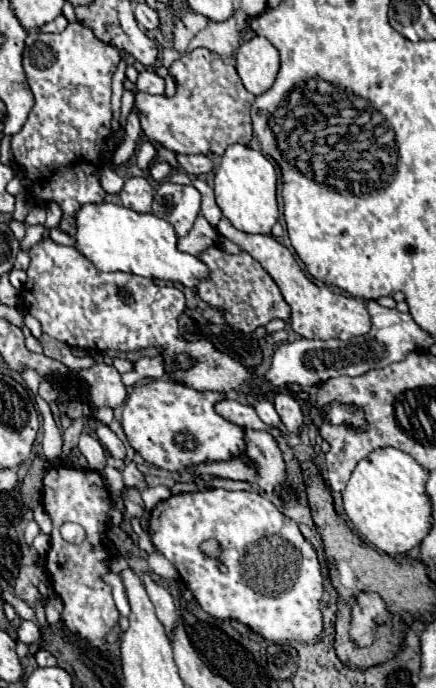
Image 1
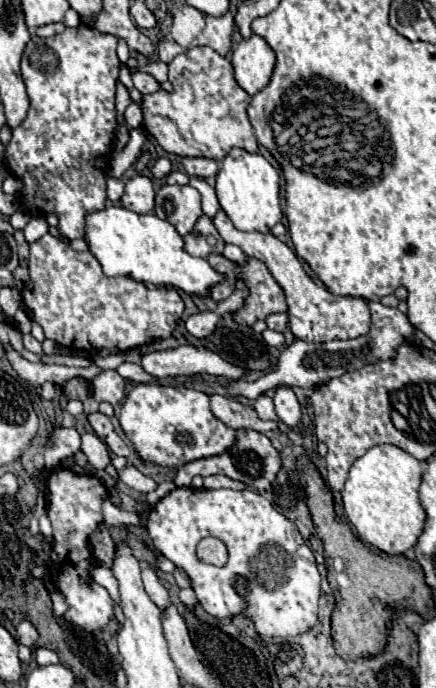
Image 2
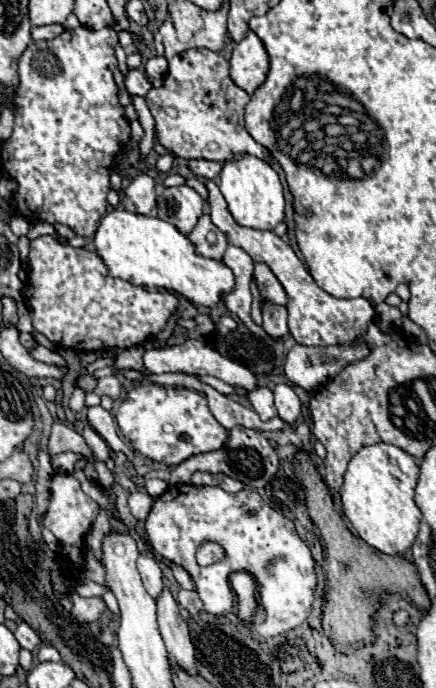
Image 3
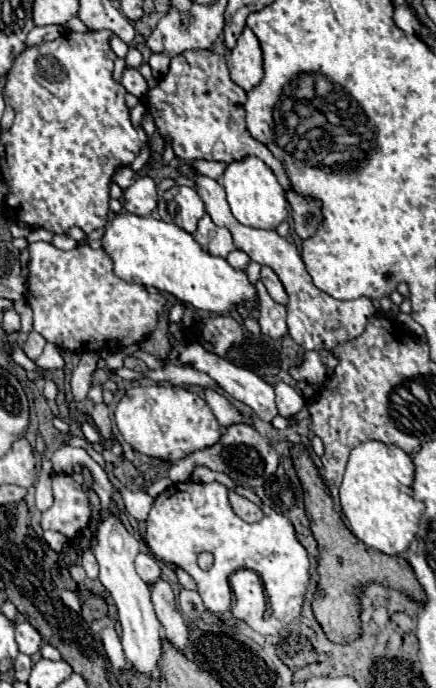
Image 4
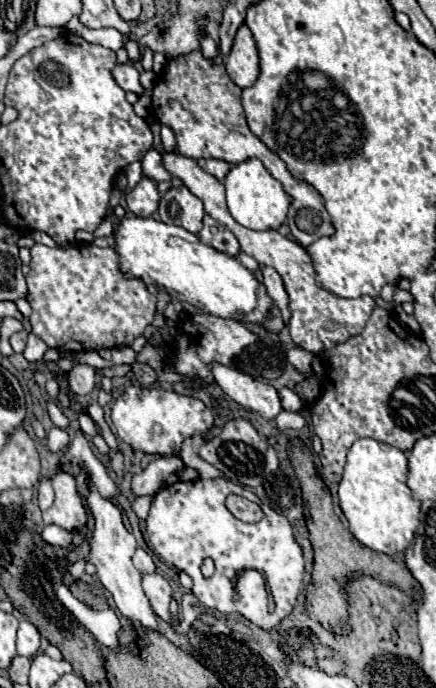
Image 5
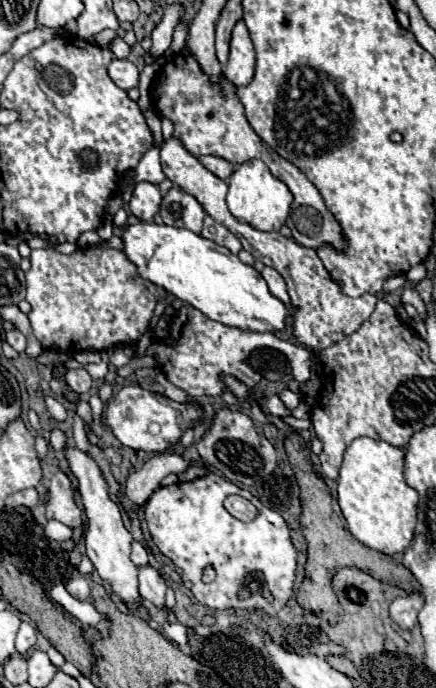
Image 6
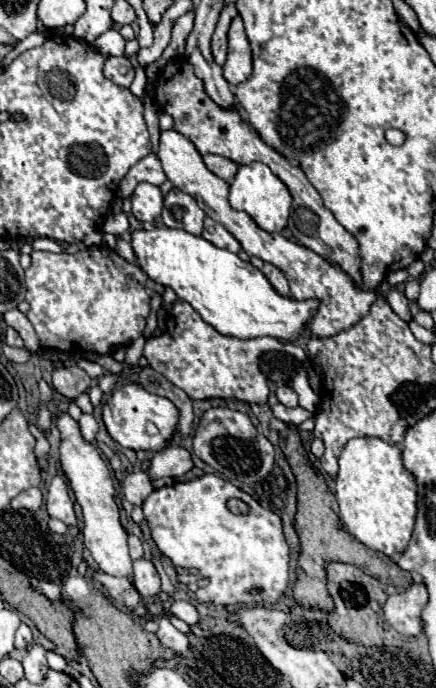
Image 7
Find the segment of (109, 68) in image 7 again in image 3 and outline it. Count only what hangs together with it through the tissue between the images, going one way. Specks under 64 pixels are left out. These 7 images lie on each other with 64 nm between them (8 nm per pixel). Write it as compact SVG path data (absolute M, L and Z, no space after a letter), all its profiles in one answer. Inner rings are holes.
M130 70L130 74L126 76L126 88L128 88L128 92L134 96L134 94L138 94L138 96L146 96L148 94L148 90L152 88L152 84L150 84L150 80L146 78L146 74L144 74L144 70Z

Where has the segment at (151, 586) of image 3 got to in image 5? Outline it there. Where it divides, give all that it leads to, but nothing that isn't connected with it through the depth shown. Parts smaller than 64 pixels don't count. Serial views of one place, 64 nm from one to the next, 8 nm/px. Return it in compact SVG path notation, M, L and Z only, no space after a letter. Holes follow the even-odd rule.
M138 548L136 554L134 554L134 566L138 568L140 574L154 574L156 572L152 556L148 552L144 552L142 548Z

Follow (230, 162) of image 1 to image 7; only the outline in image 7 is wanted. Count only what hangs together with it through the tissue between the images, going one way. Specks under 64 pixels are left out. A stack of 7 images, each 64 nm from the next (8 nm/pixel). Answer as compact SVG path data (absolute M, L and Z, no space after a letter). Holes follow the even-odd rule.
M252 162L246 166L240 166L234 182L230 184L230 196L228 202L234 210L246 212L262 230L266 232L282 232L282 228L288 222L290 216L290 206L292 206L292 196L286 188L286 184L272 174L272 170L262 164L262 162Z

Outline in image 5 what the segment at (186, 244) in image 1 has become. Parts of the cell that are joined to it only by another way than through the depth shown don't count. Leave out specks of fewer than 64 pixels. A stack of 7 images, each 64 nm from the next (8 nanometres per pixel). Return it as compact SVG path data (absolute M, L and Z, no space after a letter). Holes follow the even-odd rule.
M208 214L204 216L204 226L196 236L202 244L208 244L228 256L236 256L240 252L240 244L236 240L236 236L228 228L224 228L216 220L212 220Z

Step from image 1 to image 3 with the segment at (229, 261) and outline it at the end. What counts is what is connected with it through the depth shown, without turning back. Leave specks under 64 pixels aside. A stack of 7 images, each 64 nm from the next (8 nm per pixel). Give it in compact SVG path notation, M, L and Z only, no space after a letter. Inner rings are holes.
M256 262L252 278L258 286L258 292L260 292L262 300L268 300L268 302L278 304L278 306L286 306L286 292L284 292L282 284L278 282L278 278L272 274L272 270L266 264Z

